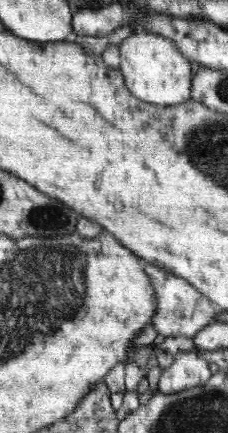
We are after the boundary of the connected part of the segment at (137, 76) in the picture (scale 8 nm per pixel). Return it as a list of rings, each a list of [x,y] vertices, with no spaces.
[[[139,30],[117,46],[121,58],[118,68],[121,69],[124,81],[134,97],[164,107],[179,106],[191,100],[193,78],[191,64],[170,39],[153,32]]]

